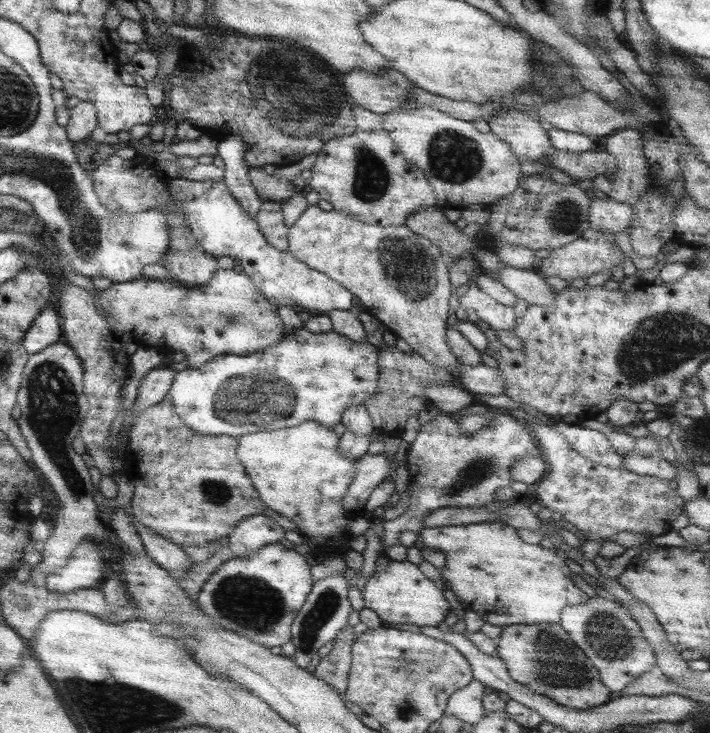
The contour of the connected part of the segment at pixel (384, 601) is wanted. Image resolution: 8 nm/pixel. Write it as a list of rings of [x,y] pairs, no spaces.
[[[388,560],[386,567],[376,569],[374,575],[367,579],[362,592],[365,607],[376,612],[376,614],[388,624],[414,624],[414,626],[441,626],[444,623],[447,614],[452,612],[448,601],[444,597],[443,590],[437,587],[437,584],[426,578],[416,564],[408,561],[397,562]]]

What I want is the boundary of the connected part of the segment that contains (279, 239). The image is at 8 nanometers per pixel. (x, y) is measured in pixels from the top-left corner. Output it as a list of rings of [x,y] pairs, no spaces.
[[[264,201],[255,214],[255,219],[269,245],[276,250],[286,251],[288,248],[286,235],[289,228],[283,221],[281,202]]]

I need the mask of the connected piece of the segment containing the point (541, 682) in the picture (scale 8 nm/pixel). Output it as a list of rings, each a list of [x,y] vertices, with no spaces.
[[[559,623],[506,625],[497,642],[498,658],[504,661],[512,680],[562,706],[576,710],[593,709],[614,697],[614,692],[599,679],[598,670],[585,659],[582,650],[574,645]]]

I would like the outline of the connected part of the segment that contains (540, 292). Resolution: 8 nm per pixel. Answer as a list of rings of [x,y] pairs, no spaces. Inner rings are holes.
[[[505,265],[502,271],[498,272],[498,278],[518,300],[524,300],[528,305],[554,305],[555,293],[544,281],[544,276],[535,270],[520,270]]]

